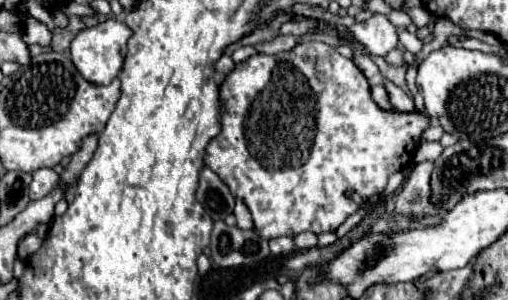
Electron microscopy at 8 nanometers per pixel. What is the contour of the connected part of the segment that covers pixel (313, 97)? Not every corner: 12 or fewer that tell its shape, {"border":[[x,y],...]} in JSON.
{"border":[[324,42],[220,84],[204,164],[262,238],[334,232],[410,164]]}

